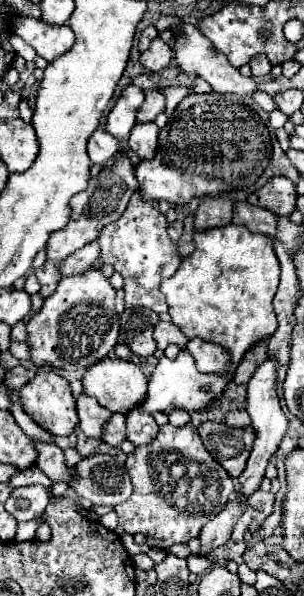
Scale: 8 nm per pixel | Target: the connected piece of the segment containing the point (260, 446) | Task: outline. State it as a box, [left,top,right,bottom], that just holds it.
[237,358,287,498]

